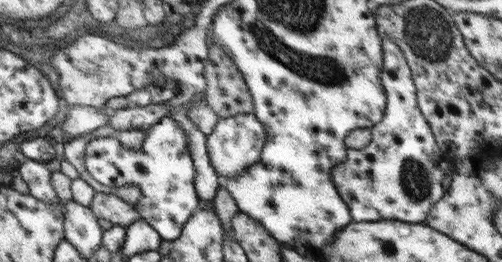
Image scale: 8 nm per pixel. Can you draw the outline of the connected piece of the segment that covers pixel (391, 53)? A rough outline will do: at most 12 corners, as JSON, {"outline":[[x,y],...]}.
{"outline":[[383,38],[387,109],[334,170],[356,222],[424,223],[452,174]]}

